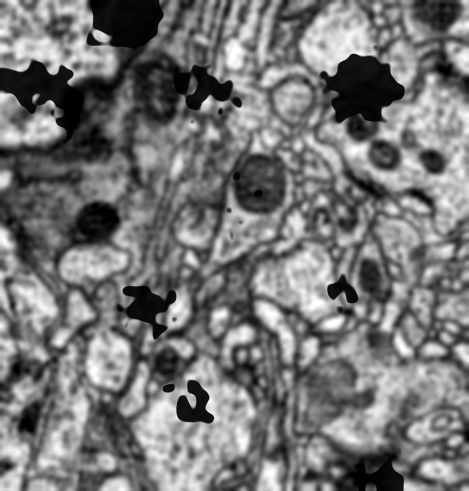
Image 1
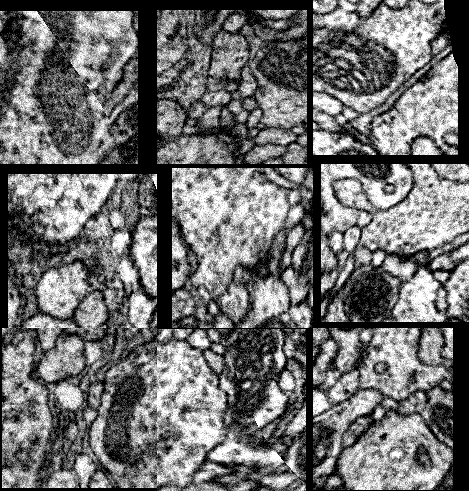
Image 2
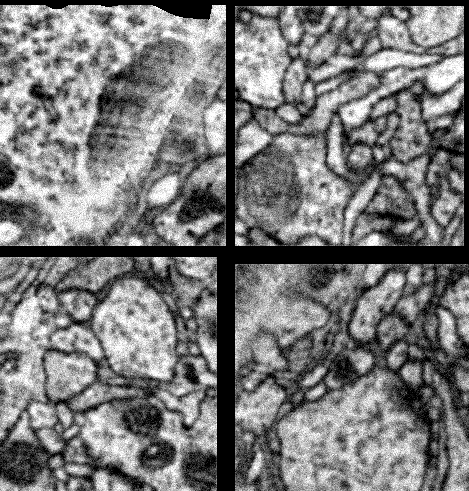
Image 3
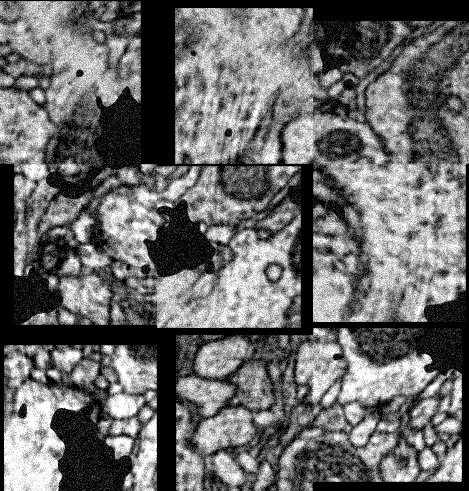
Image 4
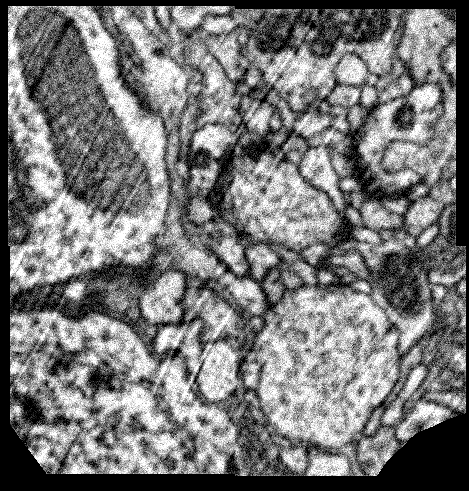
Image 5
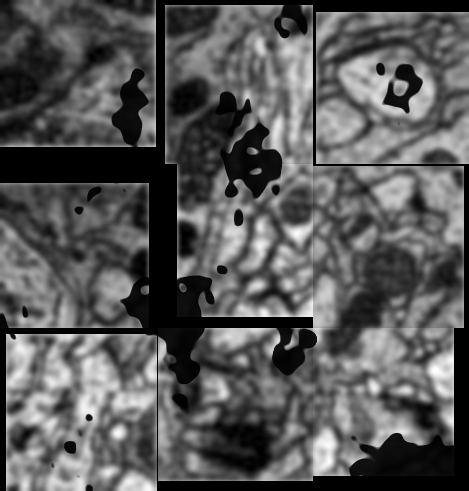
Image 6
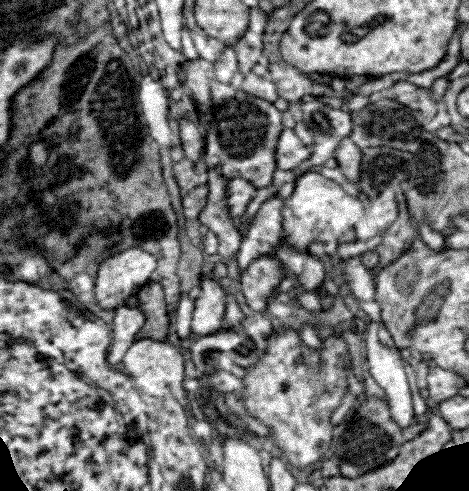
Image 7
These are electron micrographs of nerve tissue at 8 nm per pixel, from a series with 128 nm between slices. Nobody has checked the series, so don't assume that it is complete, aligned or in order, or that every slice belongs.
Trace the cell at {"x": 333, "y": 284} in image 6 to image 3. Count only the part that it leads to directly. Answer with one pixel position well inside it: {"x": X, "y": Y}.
{"x": 258, "y": 57}

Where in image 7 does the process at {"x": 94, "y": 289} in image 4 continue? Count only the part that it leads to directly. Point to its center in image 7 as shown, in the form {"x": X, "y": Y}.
{"x": 220, "y": 13}

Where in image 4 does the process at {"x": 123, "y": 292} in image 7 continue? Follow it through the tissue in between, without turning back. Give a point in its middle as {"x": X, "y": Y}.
{"x": 220, "y": 357}

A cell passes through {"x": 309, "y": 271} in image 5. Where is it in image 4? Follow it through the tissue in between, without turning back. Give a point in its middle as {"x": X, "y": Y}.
{"x": 0, "y": 80}

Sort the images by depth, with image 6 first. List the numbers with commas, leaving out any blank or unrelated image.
6, 7, 1, 3, 5, 2, 4

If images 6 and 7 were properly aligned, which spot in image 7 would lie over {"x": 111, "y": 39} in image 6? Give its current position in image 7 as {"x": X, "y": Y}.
{"x": 22, "y": 83}

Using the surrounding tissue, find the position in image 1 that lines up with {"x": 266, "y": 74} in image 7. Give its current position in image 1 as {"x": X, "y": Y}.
{"x": 303, "y": 146}

